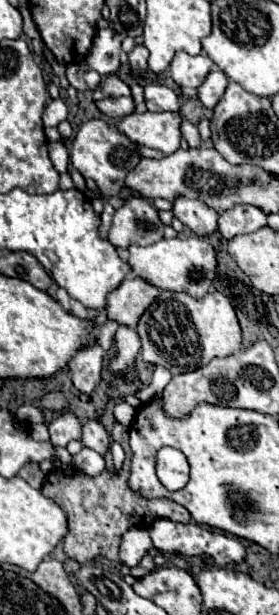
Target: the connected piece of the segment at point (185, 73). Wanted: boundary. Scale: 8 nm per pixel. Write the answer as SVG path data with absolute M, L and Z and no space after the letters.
M178 51L170 63L172 79L180 87L200 87L212 69L214 63L208 55L188 55L184 51Z

